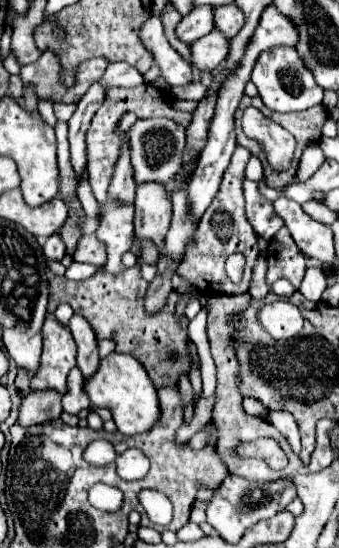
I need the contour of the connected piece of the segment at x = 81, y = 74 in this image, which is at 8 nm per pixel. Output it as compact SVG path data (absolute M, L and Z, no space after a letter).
M92 58L82 62L82 66L78 66L78 70L74 72L74 86L66 90L62 102L70 102L70 104L78 104L82 100L82 96L88 92L88 86L98 82L102 78L109 62L104 58Z

